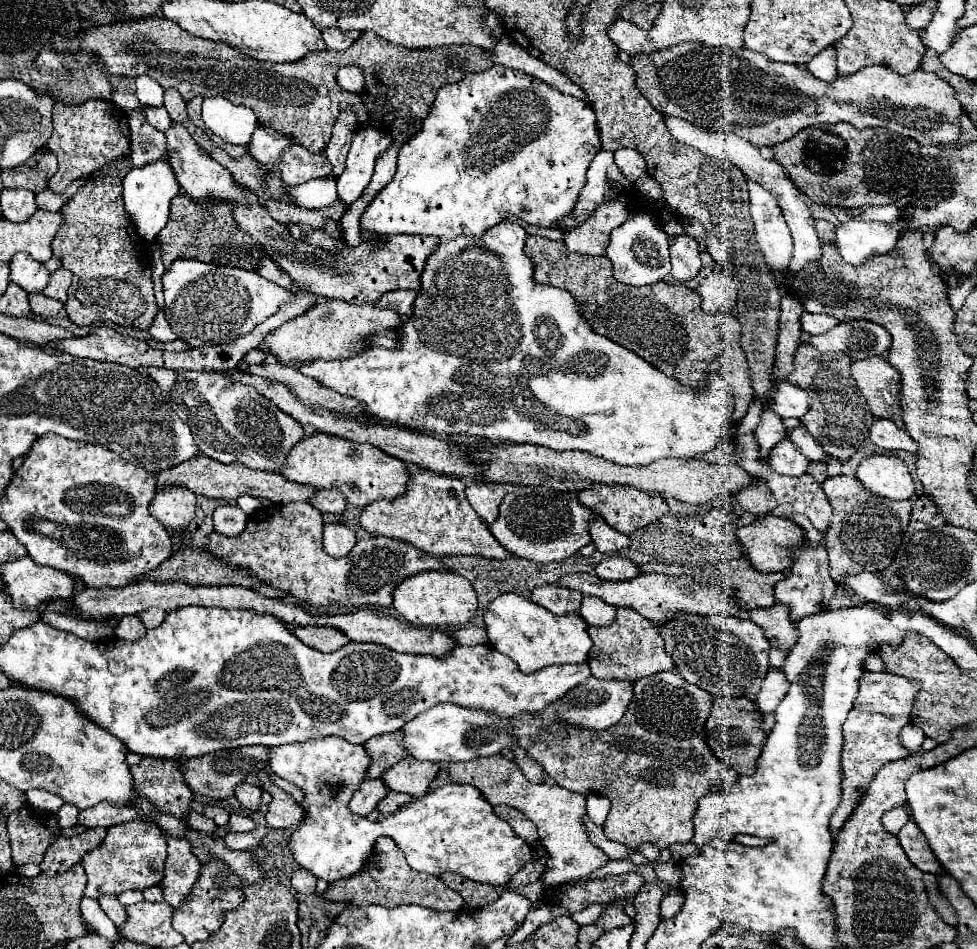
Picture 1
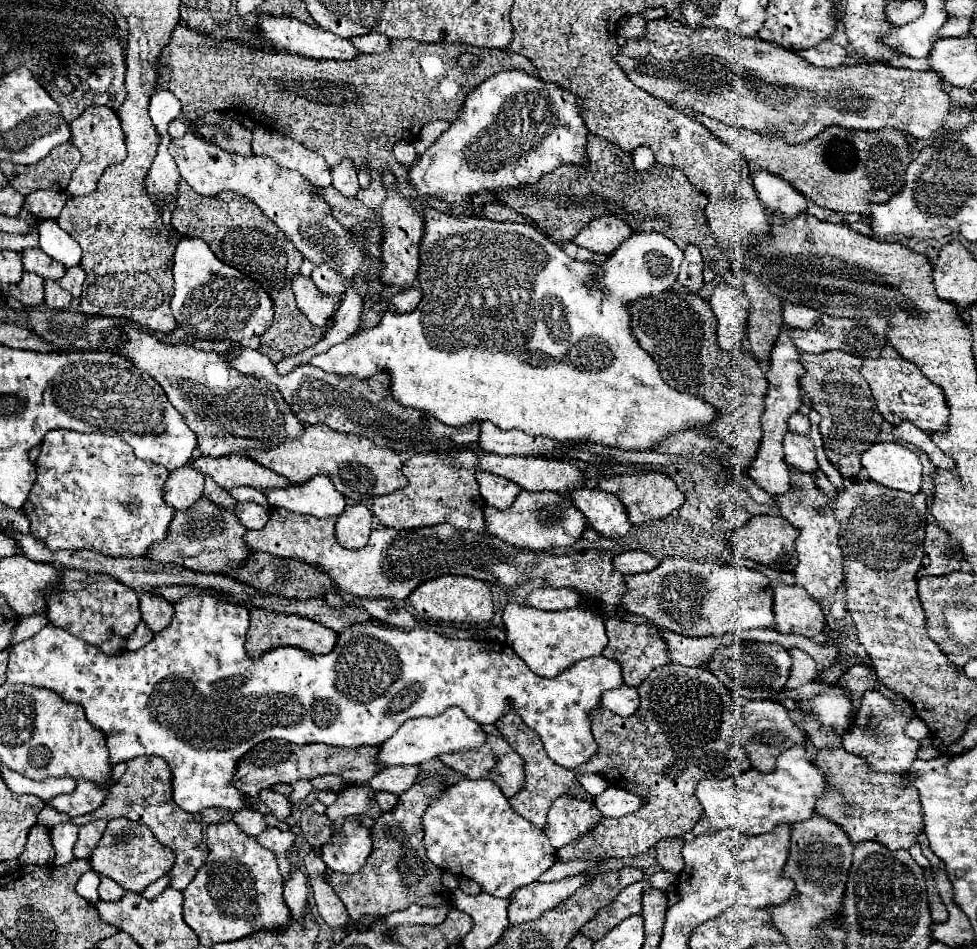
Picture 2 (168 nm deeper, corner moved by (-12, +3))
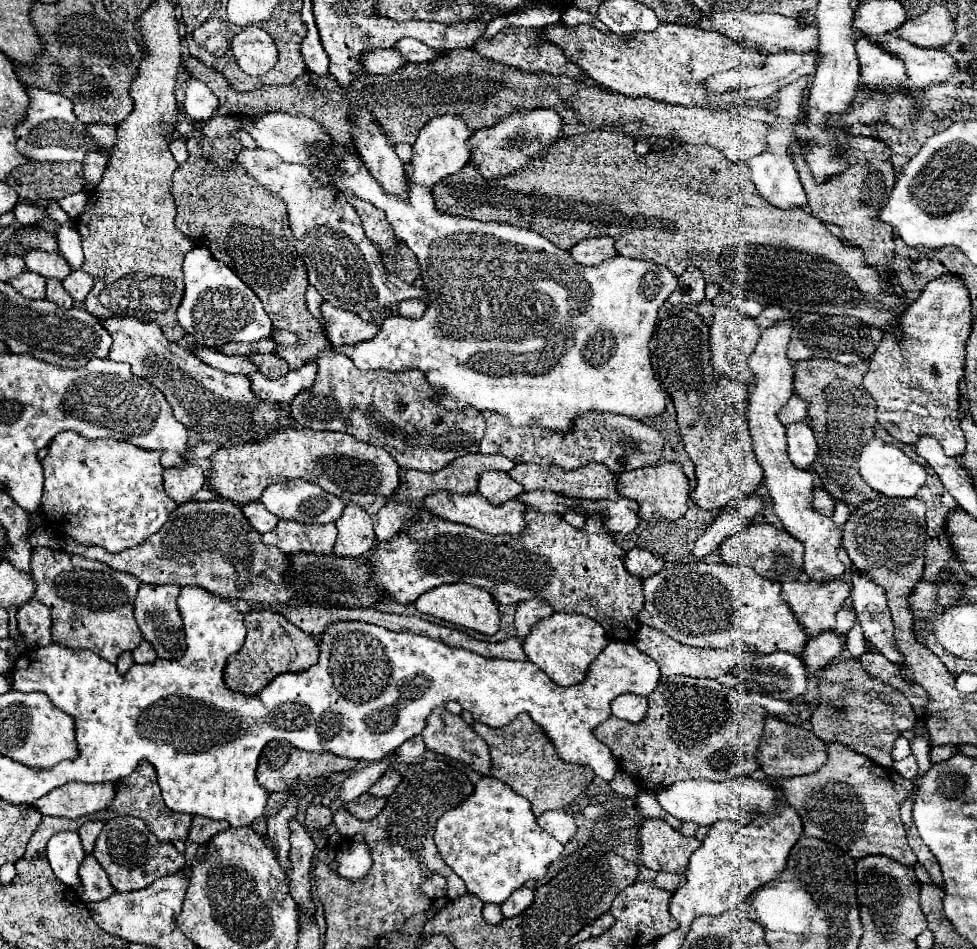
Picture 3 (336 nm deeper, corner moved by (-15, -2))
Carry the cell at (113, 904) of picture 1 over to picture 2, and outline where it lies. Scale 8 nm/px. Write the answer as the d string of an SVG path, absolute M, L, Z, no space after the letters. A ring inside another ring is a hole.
M101 879L99 885L99 897L101 901L119 901L127 891L121 889L117 883L113 883L111 879Z

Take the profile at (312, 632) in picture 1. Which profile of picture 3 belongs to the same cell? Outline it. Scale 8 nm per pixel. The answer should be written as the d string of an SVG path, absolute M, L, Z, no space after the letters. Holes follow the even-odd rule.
M272 610L248 612L244 618L244 624L248 628L246 642L234 656L228 656L226 668L224 668L224 682L230 690L254 696L262 692L278 674L302 672L302 670L308 670L312 664L316 664L318 660L316 638L296 628L282 614L278 616Z

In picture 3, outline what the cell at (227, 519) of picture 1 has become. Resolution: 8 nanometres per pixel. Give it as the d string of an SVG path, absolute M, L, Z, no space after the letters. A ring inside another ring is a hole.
M252 502L252 504L244 506L242 512L248 518L248 522L252 524L252 528L258 530L260 534L270 532L278 524L278 518L272 512L268 512L262 502Z

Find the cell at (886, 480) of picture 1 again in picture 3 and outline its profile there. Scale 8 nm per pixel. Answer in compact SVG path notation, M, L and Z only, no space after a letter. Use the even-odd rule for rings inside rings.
M872 438L862 450L860 450L860 460L858 468L866 484L870 484L874 490L878 490L884 496L898 496L898 498L912 498L926 482L926 470L912 462L900 448L894 444L882 442L880 438Z

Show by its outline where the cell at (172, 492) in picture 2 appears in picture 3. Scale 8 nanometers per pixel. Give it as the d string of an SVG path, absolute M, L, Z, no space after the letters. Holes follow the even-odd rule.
M186 462L182 466L164 468L164 488L172 500L178 504L188 502L206 482L204 470L196 462Z

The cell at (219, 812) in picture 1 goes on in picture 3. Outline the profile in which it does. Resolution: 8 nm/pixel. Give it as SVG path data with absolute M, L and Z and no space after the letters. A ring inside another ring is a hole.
M196 816L192 818L192 828L188 834L188 840L194 844L206 844L212 836L216 836L218 832L226 830L230 824L228 822L218 822L218 820L208 820L204 816Z

